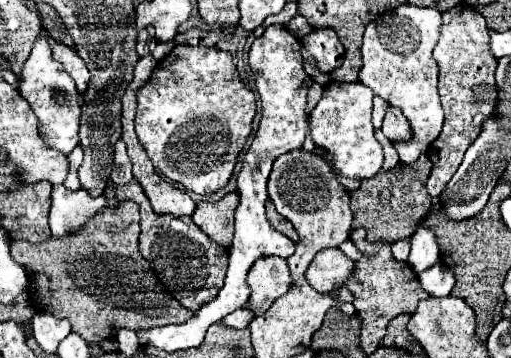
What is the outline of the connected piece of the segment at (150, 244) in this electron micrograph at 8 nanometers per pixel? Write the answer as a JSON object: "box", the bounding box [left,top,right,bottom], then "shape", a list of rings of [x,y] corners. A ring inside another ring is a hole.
{"box":[113,180,227,312],"shape":[[[131,180],[123,186],[113,186],[115,198],[119,202],[133,200],[139,204],[141,212],[141,236],[139,236],[139,252],[151,264],[157,278],[165,284],[165,288],[189,310],[197,312],[205,302],[211,302],[215,294],[221,290],[225,272],[227,272],[227,248],[213,242],[201,228],[197,228],[189,216],[173,218],[171,214],[157,214],[149,206],[149,198],[141,190],[141,186]]]}

